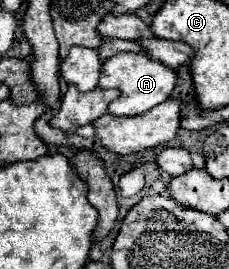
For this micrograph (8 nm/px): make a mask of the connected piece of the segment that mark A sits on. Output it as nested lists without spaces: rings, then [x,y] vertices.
[[[120,53],[104,61],[98,83],[98,87],[102,89],[116,87],[122,91],[122,95],[110,103],[110,113],[118,117],[136,117],[140,113],[150,111],[154,105],[164,103],[172,95],[174,85],[176,85],[176,71],[160,61],[148,59],[148,55],[144,53]]]

